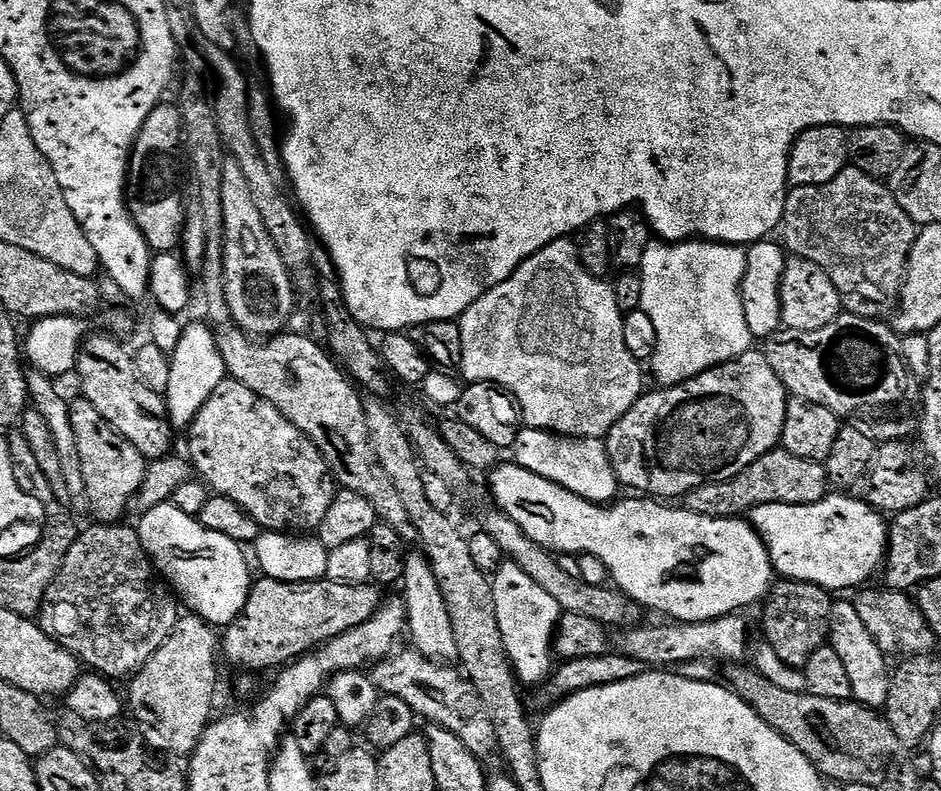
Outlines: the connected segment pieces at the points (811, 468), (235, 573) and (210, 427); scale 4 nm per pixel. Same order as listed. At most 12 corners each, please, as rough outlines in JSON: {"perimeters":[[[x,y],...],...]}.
{"perimeters":[[[777,446],[682,504],[730,520],[829,495],[828,469]],[[170,502],[139,519],[144,552],[213,626],[254,583],[245,549]],[[224,379],[186,429],[215,495],[308,534],[336,497],[318,446]]]}

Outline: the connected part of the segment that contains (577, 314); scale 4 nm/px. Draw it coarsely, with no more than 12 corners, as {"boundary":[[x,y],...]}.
{"boundary":[[571,239],[458,317],[465,381],[599,440],[646,391]]}

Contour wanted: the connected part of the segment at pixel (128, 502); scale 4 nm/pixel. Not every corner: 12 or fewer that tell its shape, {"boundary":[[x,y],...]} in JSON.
{"boundary":[[88,400],[71,401],[91,515],[123,521],[149,461]]}

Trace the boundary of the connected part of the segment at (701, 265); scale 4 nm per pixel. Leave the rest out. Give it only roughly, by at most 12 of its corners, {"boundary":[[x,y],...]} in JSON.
{"boundary":[[653,242],[639,311],[657,385],[753,347],[748,253]]}

